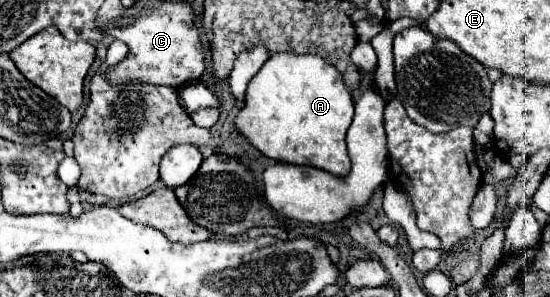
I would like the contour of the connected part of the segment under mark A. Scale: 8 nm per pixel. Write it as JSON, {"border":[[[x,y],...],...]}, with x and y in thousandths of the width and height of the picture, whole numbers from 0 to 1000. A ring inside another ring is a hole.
{"border":[[[502,182],[451,283],[444,364],[429,391],[429,431],[487,532],[629,593],[636,579],[629,438],[640,418],[640,391],[644,337],[607,222],[567,182]]]}

